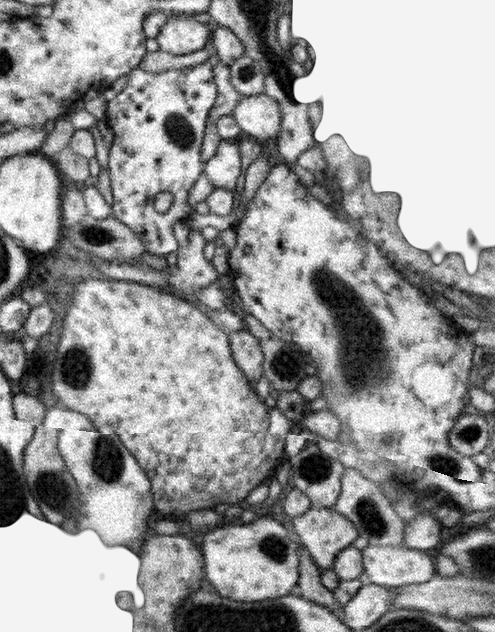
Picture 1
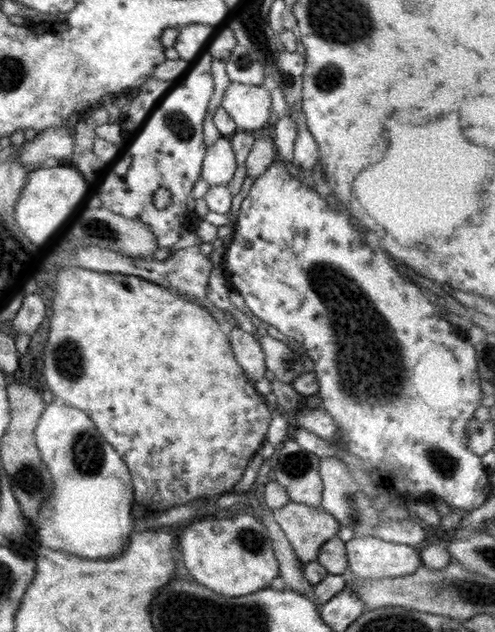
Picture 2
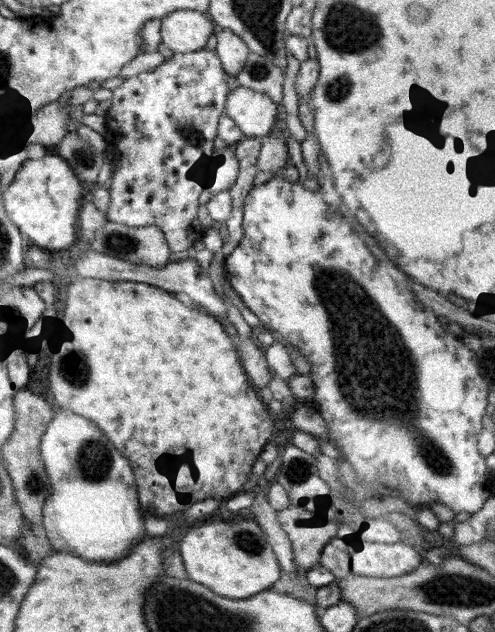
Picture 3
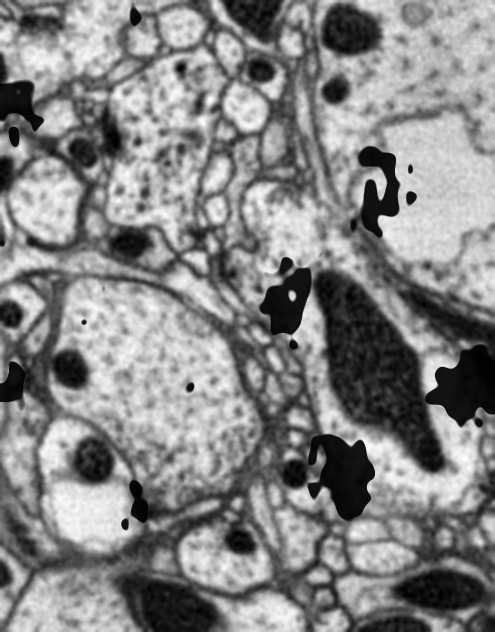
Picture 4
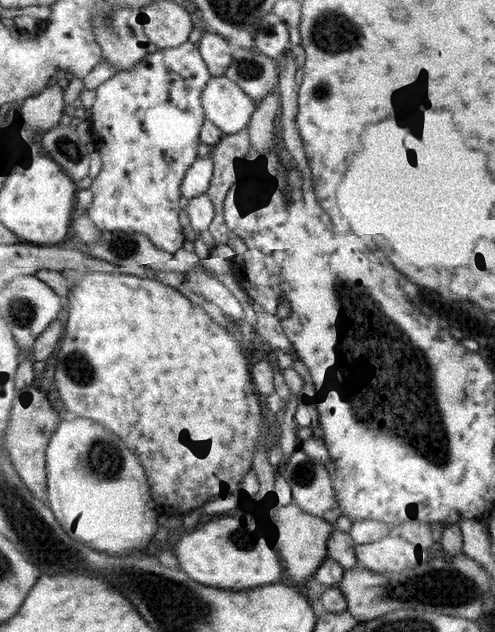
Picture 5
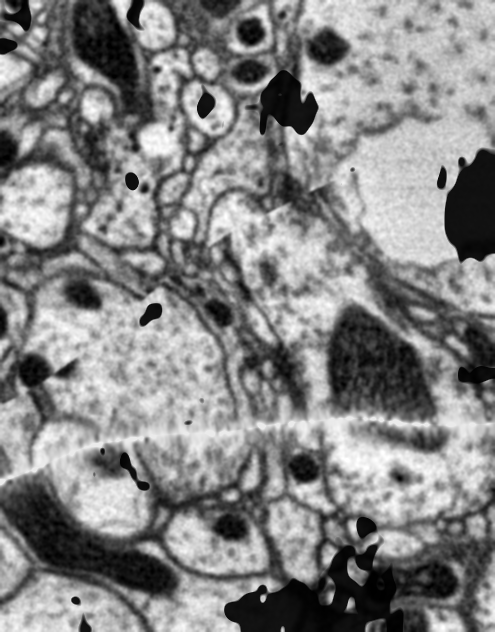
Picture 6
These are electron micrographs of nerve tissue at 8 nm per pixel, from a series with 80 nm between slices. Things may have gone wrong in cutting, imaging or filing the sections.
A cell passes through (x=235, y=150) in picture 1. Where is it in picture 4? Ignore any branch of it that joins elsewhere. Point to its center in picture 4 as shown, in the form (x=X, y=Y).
(x=219, y=173)

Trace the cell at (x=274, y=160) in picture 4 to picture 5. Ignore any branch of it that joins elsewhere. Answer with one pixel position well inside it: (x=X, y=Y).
(x=260, y=129)

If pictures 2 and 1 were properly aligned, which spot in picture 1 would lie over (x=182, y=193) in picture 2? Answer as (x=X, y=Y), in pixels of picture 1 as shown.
(x=180, y=198)

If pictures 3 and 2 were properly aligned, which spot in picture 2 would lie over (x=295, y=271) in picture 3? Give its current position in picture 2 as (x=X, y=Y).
(x=288, y=266)

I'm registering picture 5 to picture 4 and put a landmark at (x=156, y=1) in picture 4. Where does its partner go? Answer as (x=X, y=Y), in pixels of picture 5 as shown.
(x=143, y=1)

